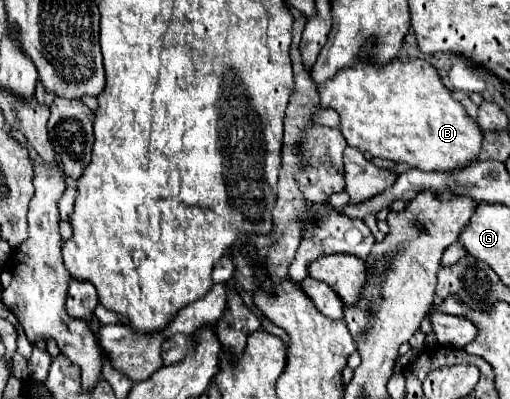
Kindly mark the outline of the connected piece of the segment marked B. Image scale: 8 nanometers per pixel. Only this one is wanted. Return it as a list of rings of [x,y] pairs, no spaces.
[[[368,40],[358,54],[354,66],[338,70],[332,78],[316,86],[320,96],[318,108],[332,108],[340,116],[340,132],[348,146],[362,152],[370,152],[376,158],[388,158],[394,162],[412,164],[418,170],[440,170],[450,172],[456,166],[470,166],[476,162],[482,146],[482,132],[478,124],[466,114],[464,106],[454,100],[450,90],[440,82],[440,76],[426,60],[400,60],[394,58],[388,64],[370,64],[372,42]]]

